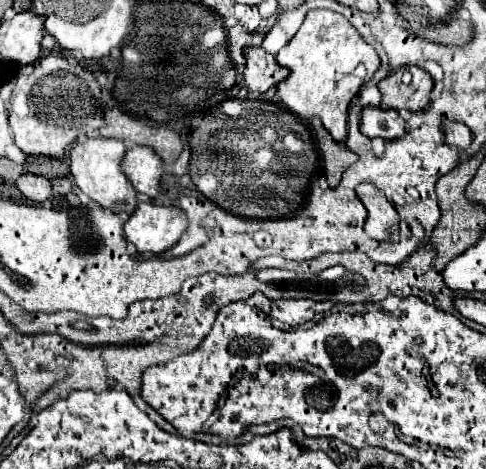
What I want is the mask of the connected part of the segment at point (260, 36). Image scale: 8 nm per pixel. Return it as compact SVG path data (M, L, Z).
M242 23L228 29L228 51L230 51L230 57L232 57L232 61L234 61L238 73L242 73L242 69L244 69L244 65L246 65L244 49L260 47L262 41L264 41L264 33L266 33L266 31L250 33Z

